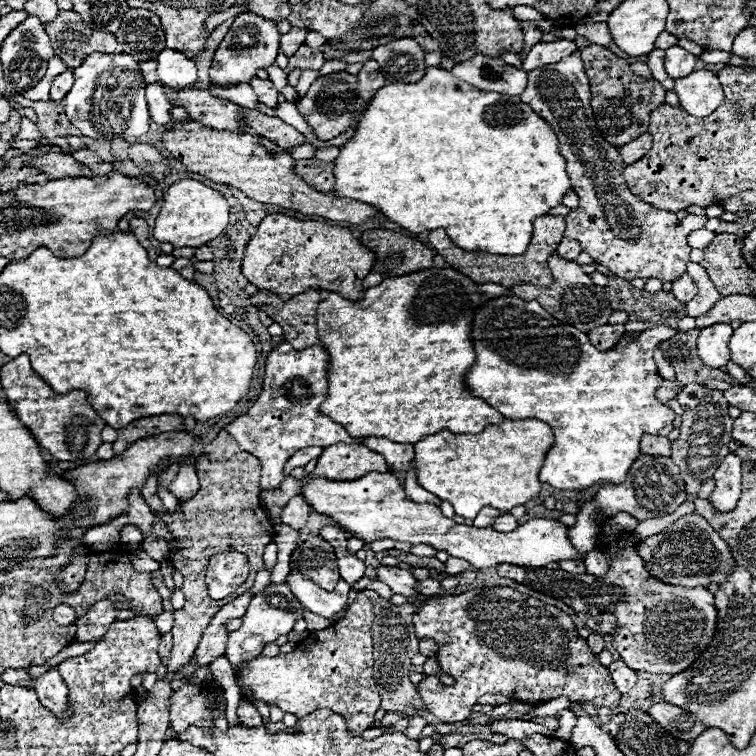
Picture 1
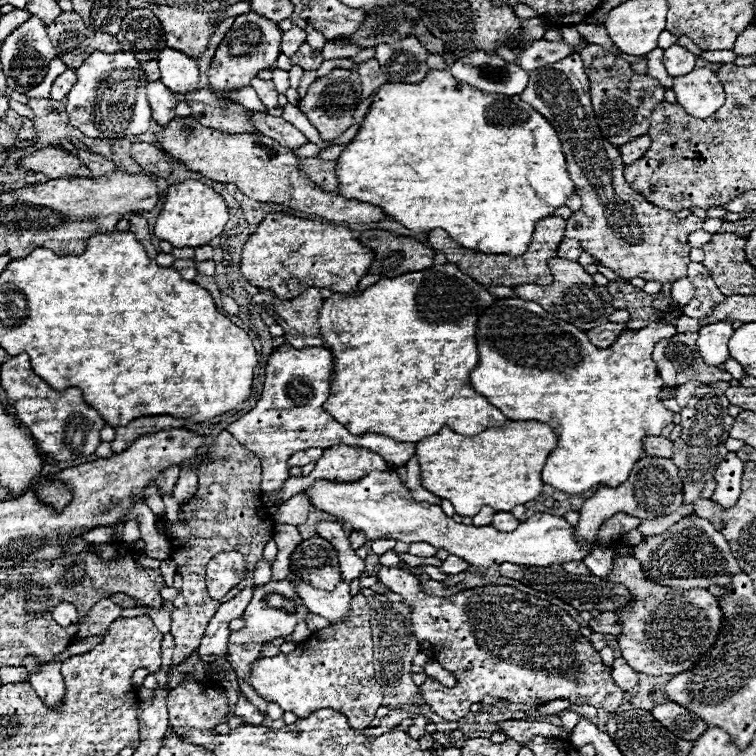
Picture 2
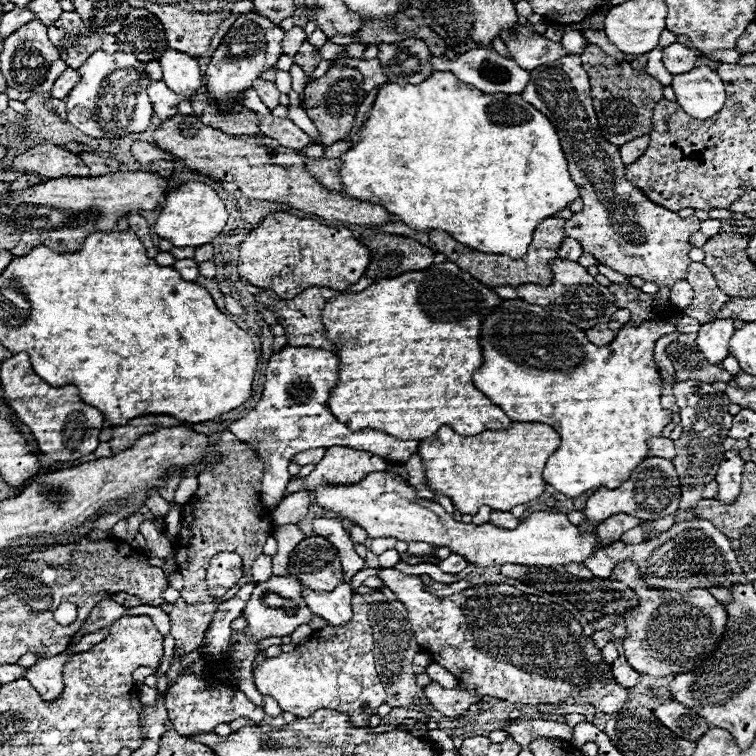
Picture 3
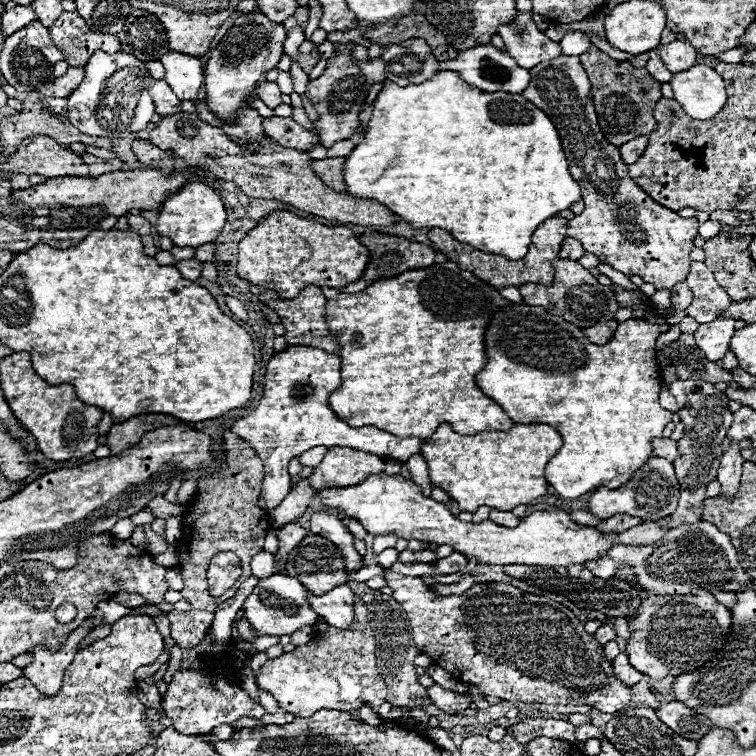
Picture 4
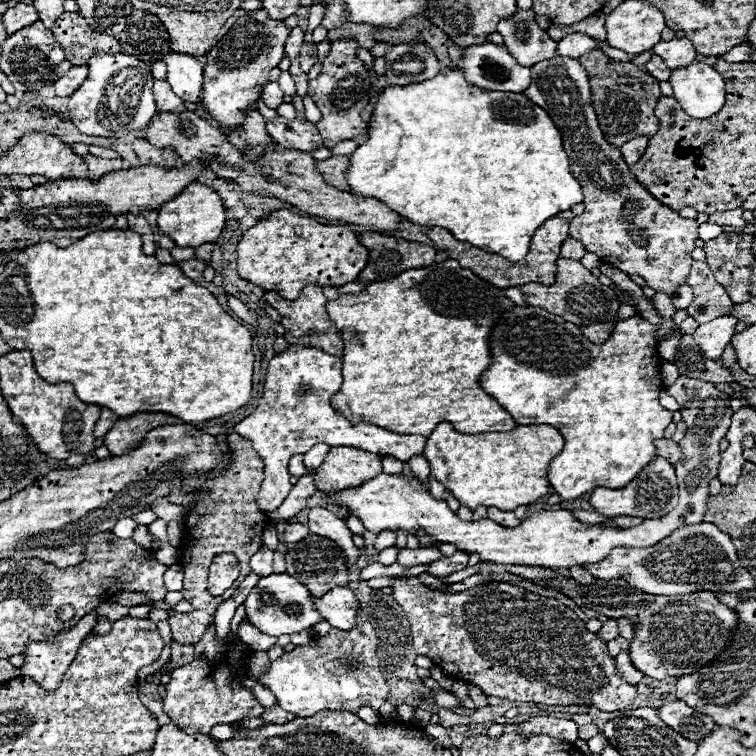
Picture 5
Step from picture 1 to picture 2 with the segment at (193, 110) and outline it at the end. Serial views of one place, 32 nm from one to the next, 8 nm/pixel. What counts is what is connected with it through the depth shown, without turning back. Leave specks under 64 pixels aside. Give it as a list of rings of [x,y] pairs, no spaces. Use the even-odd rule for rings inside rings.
[[[208,88],[194,90],[190,94],[182,94],[180,100],[188,102],[192,108],[192,118],[198,118],[204,126],[212,126],[216,130],[228,134],[252,134],[254,122],[250,112],[234,102],[224,102],[216,98]]]

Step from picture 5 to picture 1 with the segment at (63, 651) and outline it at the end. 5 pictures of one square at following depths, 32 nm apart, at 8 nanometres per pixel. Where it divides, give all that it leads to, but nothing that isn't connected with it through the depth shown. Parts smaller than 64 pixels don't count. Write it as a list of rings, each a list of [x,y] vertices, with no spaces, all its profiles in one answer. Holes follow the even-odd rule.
[[[58,666],[50,668],[38,678],[32,678],[32,682],[40,702],[58,718],[64,718],[68,714],[68,688],[62,676],[58,674]]]

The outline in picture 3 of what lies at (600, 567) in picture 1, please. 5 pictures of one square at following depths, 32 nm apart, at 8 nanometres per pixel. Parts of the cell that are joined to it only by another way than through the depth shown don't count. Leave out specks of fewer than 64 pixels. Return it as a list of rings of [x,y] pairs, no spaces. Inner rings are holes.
[[[702,518],[694,522],[680,522],[662,536],[644,544],[622,544],[614,542],[608,550],[598,550],[584,564],[596,578],[610,578],[612,570],[620,560],[632,560],[638,566],[640,578],[650,586],[666,592],[688,592],[692,588],[710,588],[710,586],[728,586],[744,576],[736,554],[730,546],[730,540]]]

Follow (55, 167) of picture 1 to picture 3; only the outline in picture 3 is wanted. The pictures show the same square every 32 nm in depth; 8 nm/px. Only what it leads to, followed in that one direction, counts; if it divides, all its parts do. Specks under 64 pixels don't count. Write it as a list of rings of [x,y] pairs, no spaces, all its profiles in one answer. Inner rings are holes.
[[[38,140],[18,154],[6,168],[18,170],[24,174],[40,174],[46,178],[60,176],[90,176],[88,166],[78,154],[52,144],[50,140]]]

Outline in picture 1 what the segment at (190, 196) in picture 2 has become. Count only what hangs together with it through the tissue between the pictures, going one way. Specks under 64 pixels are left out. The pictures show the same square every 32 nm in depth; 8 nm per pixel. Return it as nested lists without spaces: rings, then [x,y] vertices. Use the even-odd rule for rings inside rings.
[[[180,180],[172,184],[162,200],[162,210],[154,224],[154,238],[158,242],[170,242],[174,248],[200,248],[220,236],[228,224],[228,202],[226,198],[204,186],[198,180]]]

